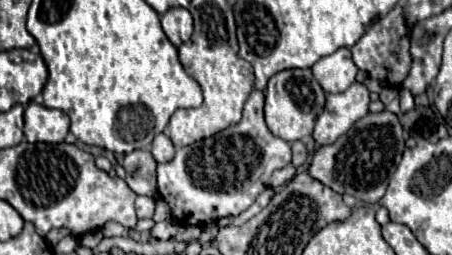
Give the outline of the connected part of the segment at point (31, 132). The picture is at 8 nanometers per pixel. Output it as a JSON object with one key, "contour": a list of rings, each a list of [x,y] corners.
{"contour":[[[31,101],[25,107],[25,139],[29,143],[61,143],[69,133],[69,115]]]}

